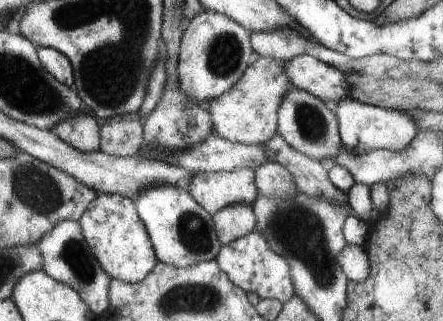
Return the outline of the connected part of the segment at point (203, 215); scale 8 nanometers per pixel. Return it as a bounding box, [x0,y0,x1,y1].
[133,184,222,268]

